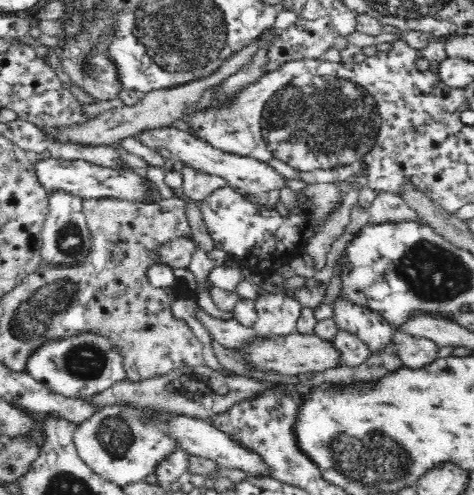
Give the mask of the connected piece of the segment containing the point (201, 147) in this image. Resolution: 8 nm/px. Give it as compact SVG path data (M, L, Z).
M176 126L146 131L136 137L152 149L166 148L174 154L175 159L181 160L185 166L194 168L198 172L206 173L207 175L222 177L230 187L240 188L254 195L272 192L272 190L281 191L288 188L288 179L290 178L284 176L277 168L270 166L267 162L256 160L256 158L251 156L238 156L238 154L230 154L223 150L218 150L194 137L188 131Z

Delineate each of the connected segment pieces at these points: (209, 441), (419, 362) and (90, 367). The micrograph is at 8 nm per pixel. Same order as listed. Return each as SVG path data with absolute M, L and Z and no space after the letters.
M190 416L182 417L174 422L172 428L174 433L181 438L182 449L185 449L190 455L203 457L213 462L219 463L232 470L241 470L248 477L273 478L272 469L266 465L262 456L253 452L250 448L234 441L228 433L220 430L214 425L210 425L209 420L194 419Z
M396 330L393 338L397 342L404 367L420 368L438 360L440 346L436 340L414 336L408 331Z
M92 334L48 343L30 357L28 365L27 373L32 378L66 399L88 399L126 378L118 351L110 346L108 339Z

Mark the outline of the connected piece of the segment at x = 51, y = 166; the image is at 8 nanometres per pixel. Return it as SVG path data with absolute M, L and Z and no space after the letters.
M48 158L38 161L37 172L40 173L41 183L46 190L64 188L83 199L115 198L133 203L150 203L160 198L160 193L154 182L149 181L146 173L119 163L104 165L92 160L64 160L62 158Z

